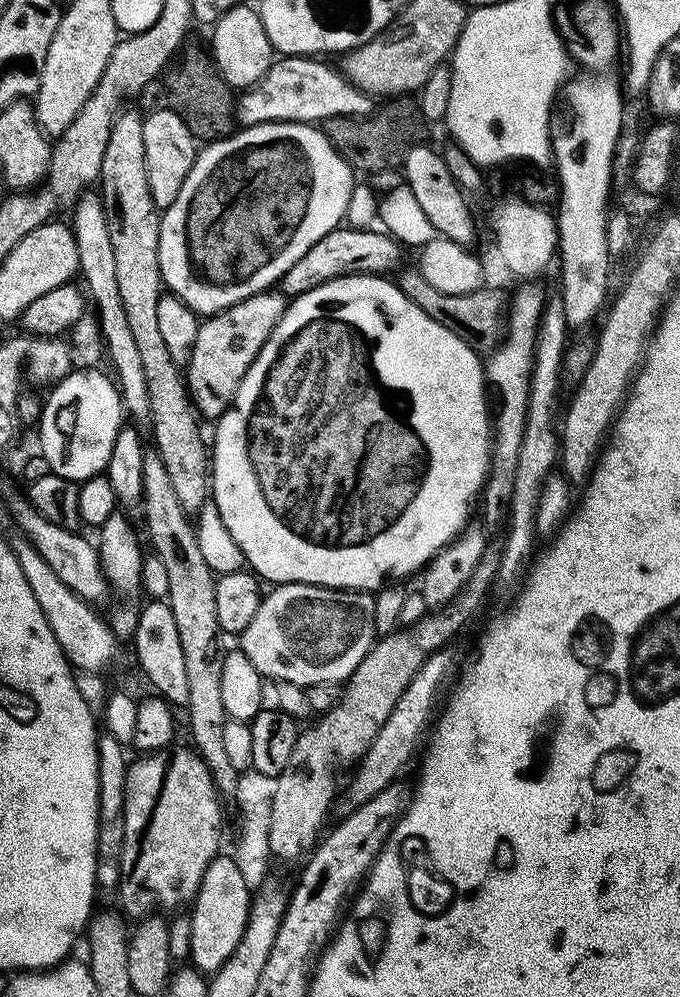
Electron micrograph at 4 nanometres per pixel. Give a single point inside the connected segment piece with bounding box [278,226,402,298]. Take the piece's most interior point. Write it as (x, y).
(347, 251)

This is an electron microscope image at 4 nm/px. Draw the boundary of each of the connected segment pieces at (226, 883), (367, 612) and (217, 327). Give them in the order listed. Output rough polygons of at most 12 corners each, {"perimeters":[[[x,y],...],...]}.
{"perimeters":[[[217,854],[190,905],[191,967],[214,974],[234,954],[250,891]],[[276,584],[238,644],[261,676],[340,684],[376,596]],[[265,290],[201,319],[186,362],[195,411],[232,407],[285,307]]]}

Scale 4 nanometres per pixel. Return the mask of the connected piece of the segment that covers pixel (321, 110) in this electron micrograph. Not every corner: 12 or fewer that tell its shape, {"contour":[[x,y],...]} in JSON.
{"contour":[[273,59],[241,91],[237,125],[367,116],[374,100],[339,67]]}

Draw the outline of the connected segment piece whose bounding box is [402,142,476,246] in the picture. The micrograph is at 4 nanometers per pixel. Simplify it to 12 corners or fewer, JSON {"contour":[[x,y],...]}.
{"contour":[[424,142],[403,183],[439,235],[475,245],[474,209]]}

